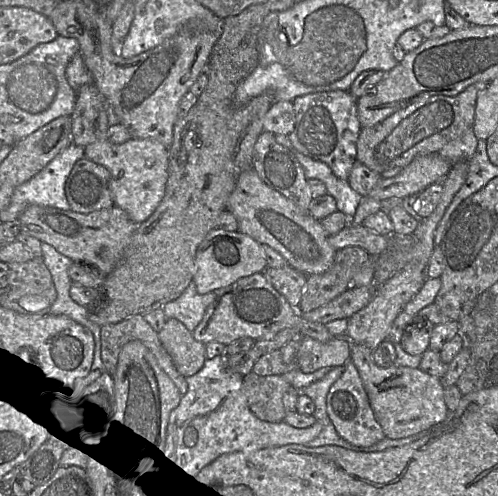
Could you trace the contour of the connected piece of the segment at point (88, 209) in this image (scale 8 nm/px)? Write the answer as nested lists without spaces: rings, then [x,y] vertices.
[[[86,157],[79,159],[65,183],[70,209],[78,213],[91,213],[113,207],[110,178],[110,172],[104,166]]]

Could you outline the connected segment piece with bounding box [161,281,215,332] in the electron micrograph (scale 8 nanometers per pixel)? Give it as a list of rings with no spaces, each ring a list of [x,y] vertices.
[[[193,281],[180,296],[166,303],[161,311],[165,319],[176,319],[192,332],[201,322],[207,307],[215,300],[215,294],[199,294]]]

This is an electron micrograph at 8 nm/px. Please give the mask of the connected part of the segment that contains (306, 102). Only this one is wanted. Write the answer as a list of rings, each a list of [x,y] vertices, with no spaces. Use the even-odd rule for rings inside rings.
[[[344,90],[311,93],[295,98],[295,126],[288,135],[292,150],[326,163],[338,178],[347,180],[357,160],[356,146],[362,129],[357,100],[349,91]]]

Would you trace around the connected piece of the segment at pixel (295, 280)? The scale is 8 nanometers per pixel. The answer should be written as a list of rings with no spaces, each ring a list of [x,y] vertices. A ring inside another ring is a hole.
[[[290,265],[283,268],[267,267],[263,272],[271,285],[297,309],[307,282],[307,275]]]

